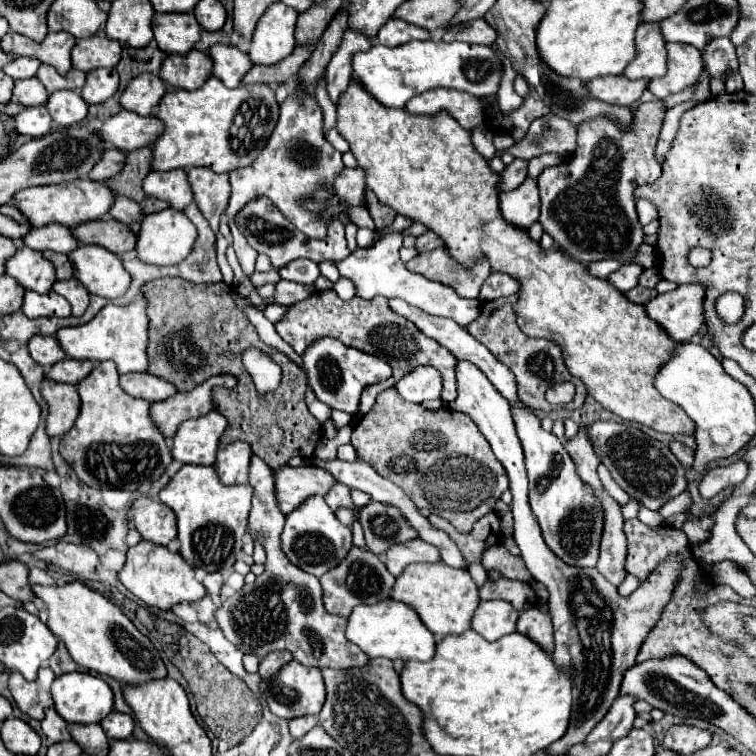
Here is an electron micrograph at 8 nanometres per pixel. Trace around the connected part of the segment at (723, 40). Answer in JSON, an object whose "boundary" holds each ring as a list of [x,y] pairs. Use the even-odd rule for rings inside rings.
{"boundary":[[[719,37],[709,41],[707,49],[701,53],[705,57],[705,65],[711,73],[711,77],[727,81],[727,77],[735,71],[739,71],[737,65],[737,51],[733,43],[727,37]]]}

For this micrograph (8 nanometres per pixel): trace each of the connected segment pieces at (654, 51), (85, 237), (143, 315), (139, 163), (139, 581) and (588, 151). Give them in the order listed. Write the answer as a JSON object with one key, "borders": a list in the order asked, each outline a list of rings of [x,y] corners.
{"borders":[[[[641,23],[635,37],[639,55],[627,65],[625,77],[629,79],[655,79],[665,75],[667,53],[665,37],[661,37],[659,23]]],[[[111,217],[73,227],[73,235],[81,243],[95,243],[117,255],[131,251],[137,245],[137,233],[133,233],[129,225],[121,225],[121,221],[113,221]]],[[[145,297],[129,303],[129,305],[105,305],[89,323],[79,327],[65,327],[57,331],[57,339],[65,353],[73,359],[89,359],[89,361],[115,361],[119,373],[133,373],[133,371],[145,371],[145,365],[149,365],[147,357],[147,329],[149,329],[149,317],[147,317],[149,303]]],[[[143,147],[143,149],[131,151],[131,153],[127,153],[123,173],[119,173],[107,181],[107,185],[115,193],[135,199],[143,207],[145,215],[157,213],[157,211],[163,211],[165,207],[169,207],[169,205],[165,205],[165,201],[149,197],[141,187],[143,179],[151,171],[151,159],[153,159],[153,147]]],[[[139,541],[127,551],[127,563],[119,571],[121,583],[141,601],[151,607],[171,609],[179,601],[197,601],[205,595],[205,587],[195,579],[195,571],[179,553],[171,553],[163,545],[153,545],[151,541]]],[[[661,101],[641,103],[633,115],[635,115],[635,123],[633,123],[633,131],[629,133],[619,131],[617,125],[601,117],[583,123],[579,127],[577,151],[563,163],[555,167],[545,167],[543,173],[537,177],[537,185],[541,193],[539,223],[543,225],[543,231],[553,237],[555,245],[573,261],[591,263],[601,259],[617,259],[623,263],[625,261],[633,263],[633,257],[643,245],[645,233],[635,211],[635,201],[637,201],[635,189],[641,185],[651,185],[653,181],[657,181],[657,177],[661,177],[661,167],[653,157],[653,149],[665,117],[663,103]]]]}

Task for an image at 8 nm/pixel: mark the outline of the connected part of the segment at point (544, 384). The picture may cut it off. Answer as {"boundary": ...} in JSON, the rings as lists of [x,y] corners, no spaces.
{"boundary":[[[509,295],[509,297],[501,297],[495,301],[487,301],[481,307],[481,315],[477,321],[473,321],[467,329],[473,337],[477,337],[477,341],[481,341],[499,361],[503,361],[517,377],[517,387],[519,387],[519,399],[529,405],[531,409],[537,411],[555,411],[555,407],[551,403],[545,401],[545,391],[549,385],[557,383],[557,381],[571,381],[577,387],[577,393],[573,397],[571,403],[567,403],[567,409],[577,409],[583,405],[585,397],[587,397],[587,389],[581,383],[581,379],[573,377],[569,373],[569,369],[563,363],[559,345],[553,345],[553,341],[549,339],[533,339],[527,337],[519,327],[517,327],[517,315],[515,315],[515,307],[517,305],[517,295]]]}

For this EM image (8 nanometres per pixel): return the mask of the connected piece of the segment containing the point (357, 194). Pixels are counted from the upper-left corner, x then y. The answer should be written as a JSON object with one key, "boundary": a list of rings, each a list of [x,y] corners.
{"boundary":[[[345,167],[335,181],[335,187],[341,203],[365,207],[367,185],[365,185],[365,171],[361,167],[353,167],[353,169]]]}

